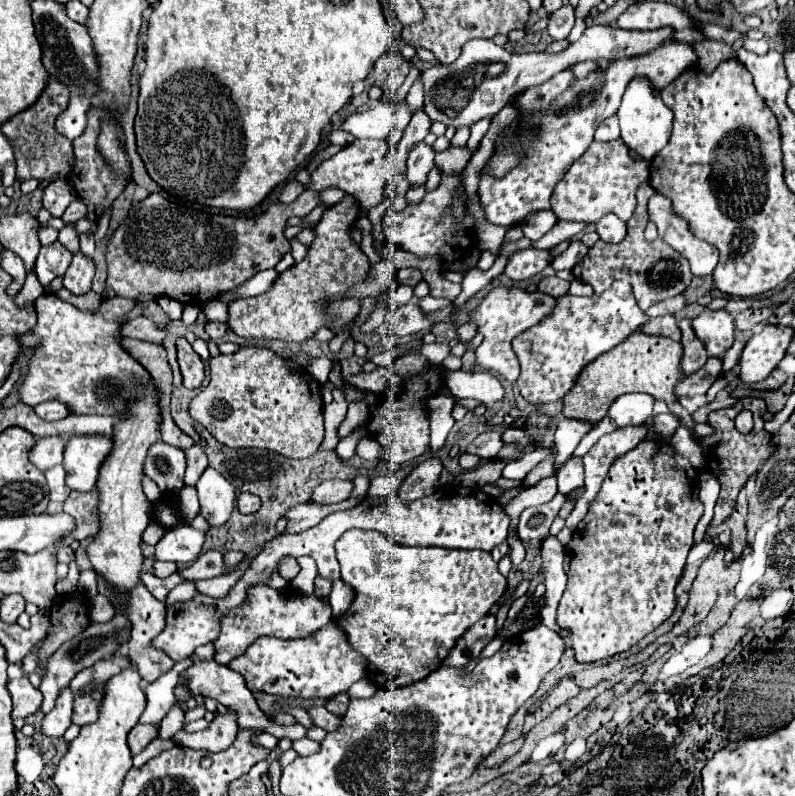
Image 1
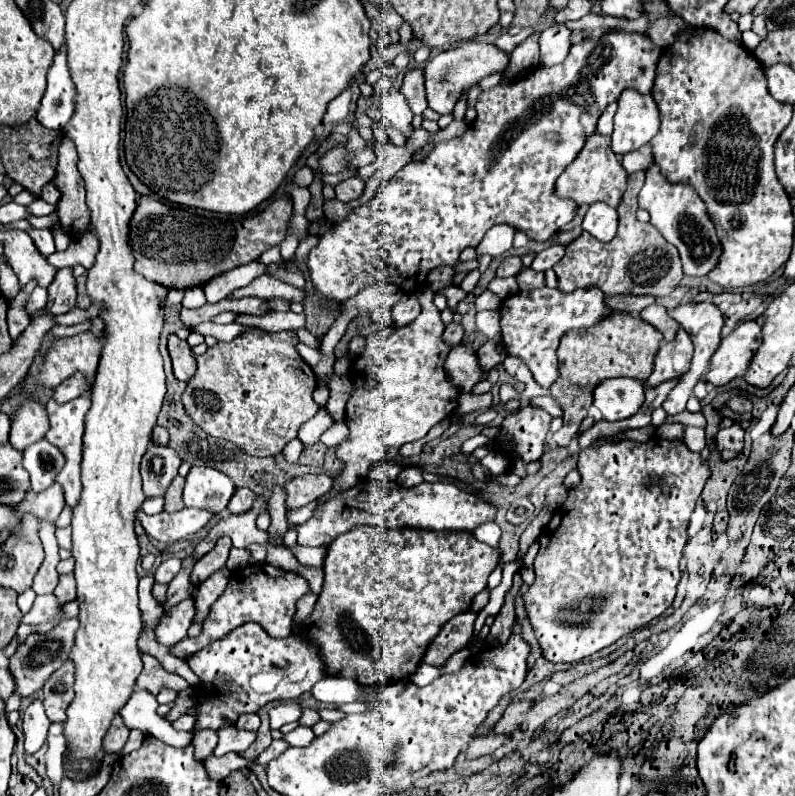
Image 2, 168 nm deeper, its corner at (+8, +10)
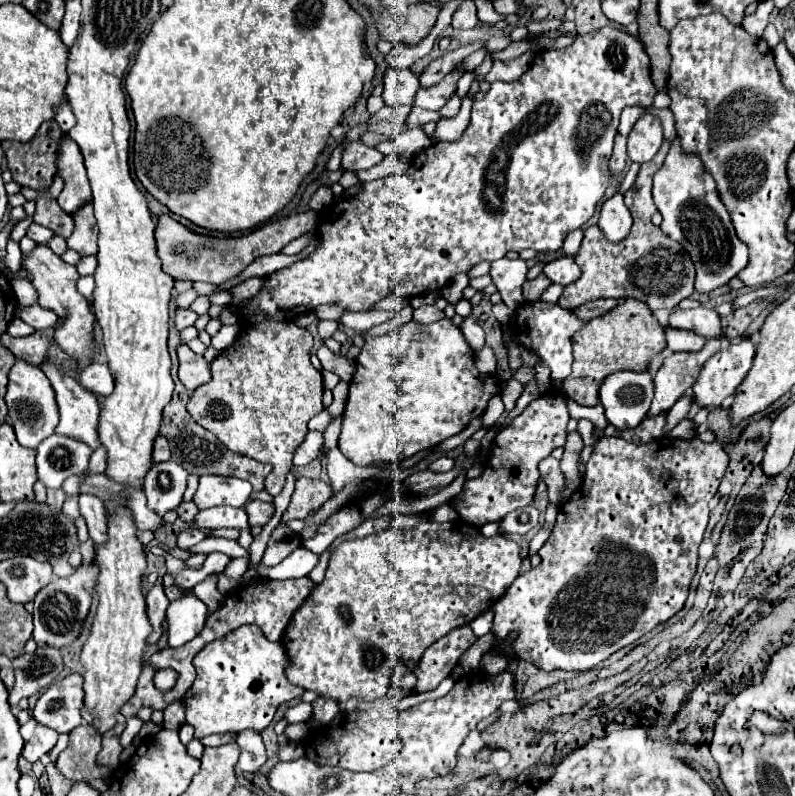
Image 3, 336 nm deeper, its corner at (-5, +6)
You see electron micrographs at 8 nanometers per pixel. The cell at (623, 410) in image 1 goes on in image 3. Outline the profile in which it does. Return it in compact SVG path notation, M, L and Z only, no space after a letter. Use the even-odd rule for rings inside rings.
M615 372L603 380L599 400L609 424L617 430L635 428L649 412L653 400L653 378L649 372Z

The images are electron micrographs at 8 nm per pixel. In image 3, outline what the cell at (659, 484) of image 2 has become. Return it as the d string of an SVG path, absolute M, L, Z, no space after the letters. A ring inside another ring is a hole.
M603 436L595 444L595 450L593 450L591 460L587 464L587 472L583 476L581 488L559 508L557 522L551 530L551 536L539 550L541 564L537 568L531 568L527 574L519 576L493 606L493 612L495 612L493 632L497 636L495 644L501 646L503 640L511 632L517 632L517 640L513 642L511 648L507 648L507 654L511 654L513 658L523 658L545 672L551 672L551 670L577 670L577 672L581 672L581 670L595 668L597 664L607 660L613 652L621 650L623 646L633 644L643 634L657 628L659 624L665 624L671 616L675 616L683 608L683 604L687 600L689 582L697 570L697 548L703 540L707 520L709 520L709 502L715 496L727 468L729 468L729 454L723 450L723 446L719 442L705 444L699 438L681 440L681 438L663 436L663 438L647 442L647 444L635 444L635 442L627 442L623 438L617 438L617 436Z

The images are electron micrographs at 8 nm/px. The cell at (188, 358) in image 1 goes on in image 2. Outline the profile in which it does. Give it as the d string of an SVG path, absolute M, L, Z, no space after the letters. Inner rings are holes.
M172 334L168 338L168 350L172 356L172 368L174 368L176 380L188 382L196 372L196 360L194 360L192 348L188 346L186 340L180 340L176 334Z

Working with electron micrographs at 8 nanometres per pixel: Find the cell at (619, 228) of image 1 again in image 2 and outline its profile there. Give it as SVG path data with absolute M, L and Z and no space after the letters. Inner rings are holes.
M604 202L590 204L590 208L582 220L582 228L586 232L590 232L596 240L610 242L616 236L616 228L618 228L616 208L610 208Z

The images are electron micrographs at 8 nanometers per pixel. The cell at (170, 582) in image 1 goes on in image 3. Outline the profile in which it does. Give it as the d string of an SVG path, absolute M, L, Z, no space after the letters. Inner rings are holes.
M157 582L149 594L147 594L147 614L149 614L149 620L153 624L153 634L149 636L149 644L157 642L159 636L161 636L161 622L165 618L165 612L167 612L167 604L169 604L169 598L165 596L163 592L163 586Z

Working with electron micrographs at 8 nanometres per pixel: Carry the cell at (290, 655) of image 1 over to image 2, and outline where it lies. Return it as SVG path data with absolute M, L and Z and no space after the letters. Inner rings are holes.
M254 622L234 628L228 636L208 644L200 652L188 658L190 670L200 678L202 688L194 690L196 706L196 724L194 730L220 730L226 722L236 722L240 714L258 712L264 704L272 700L290 700L298 698L304 692L310 692L312 686L326 676L320 656L310 642L288 636L272 638L262 632Z

